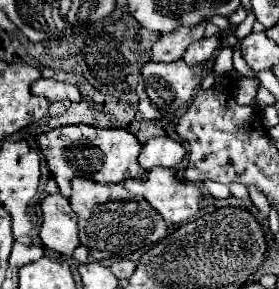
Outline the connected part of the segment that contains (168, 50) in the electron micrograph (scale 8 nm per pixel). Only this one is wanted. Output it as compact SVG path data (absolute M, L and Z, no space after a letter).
M205 22L195 24L193 28L191 26L179 26L177 30L163 34L155 42L155 46L151 50L151 58L153 60L163 60L163 62L179 60L179 58L183 58L187 46L191 42L203 38L203 32L205 32Z

